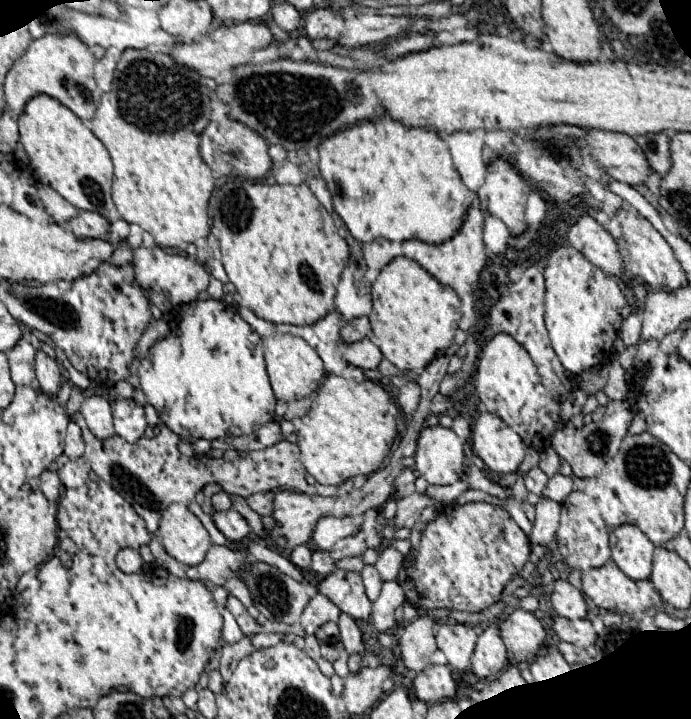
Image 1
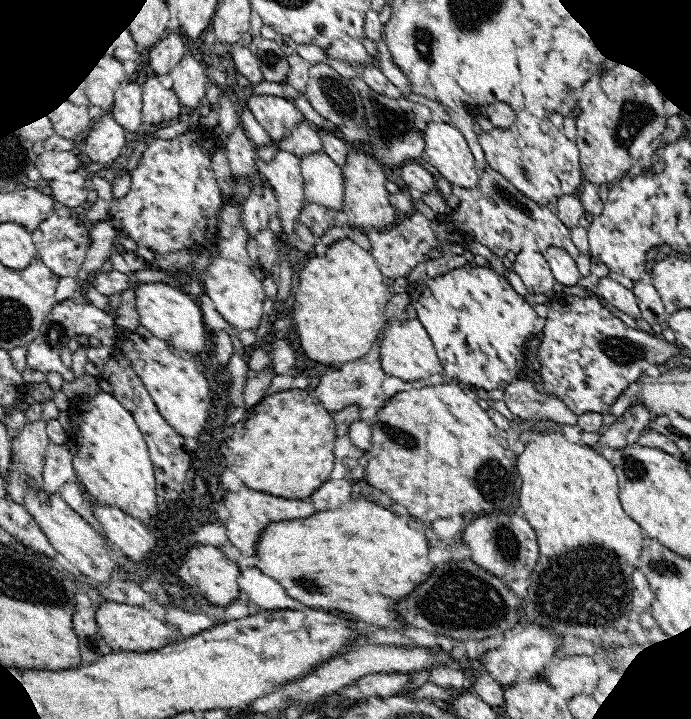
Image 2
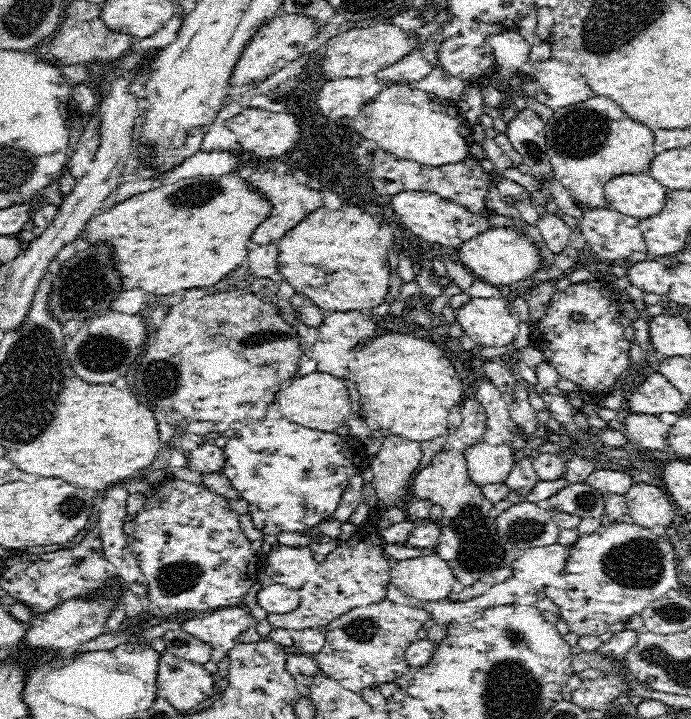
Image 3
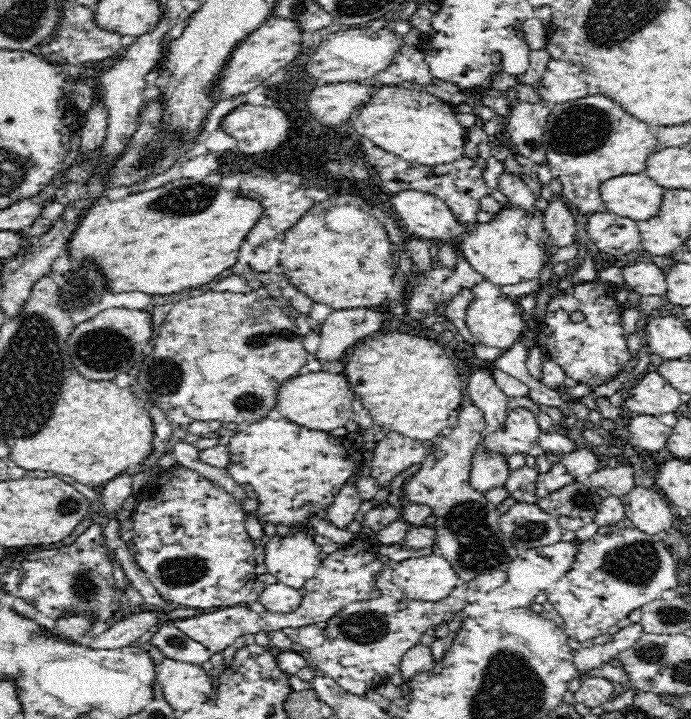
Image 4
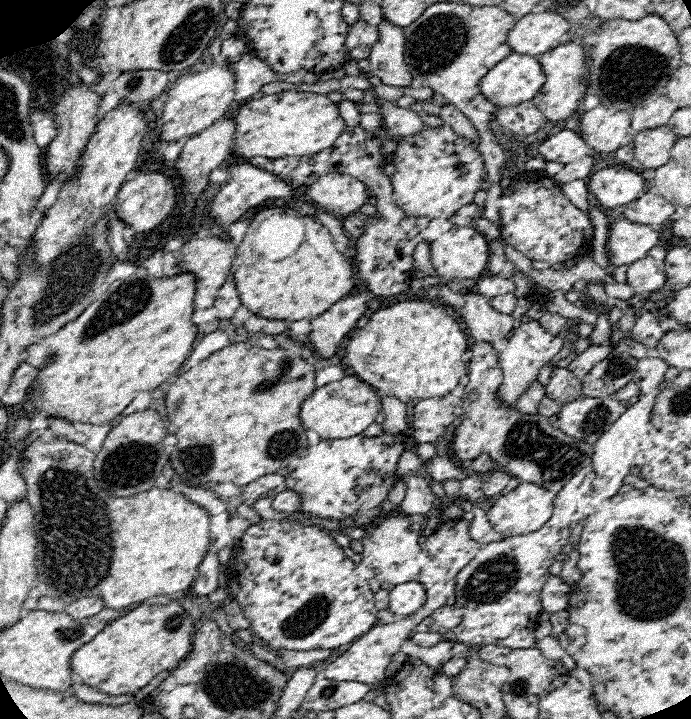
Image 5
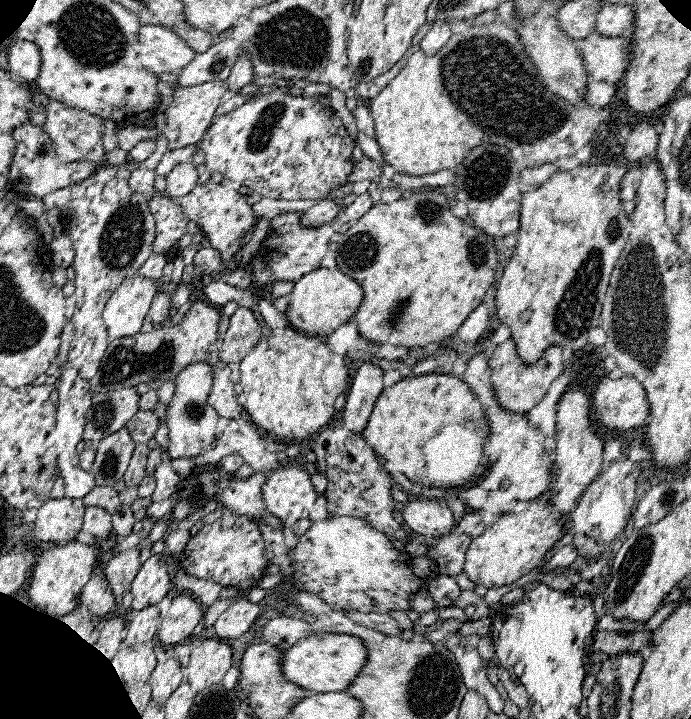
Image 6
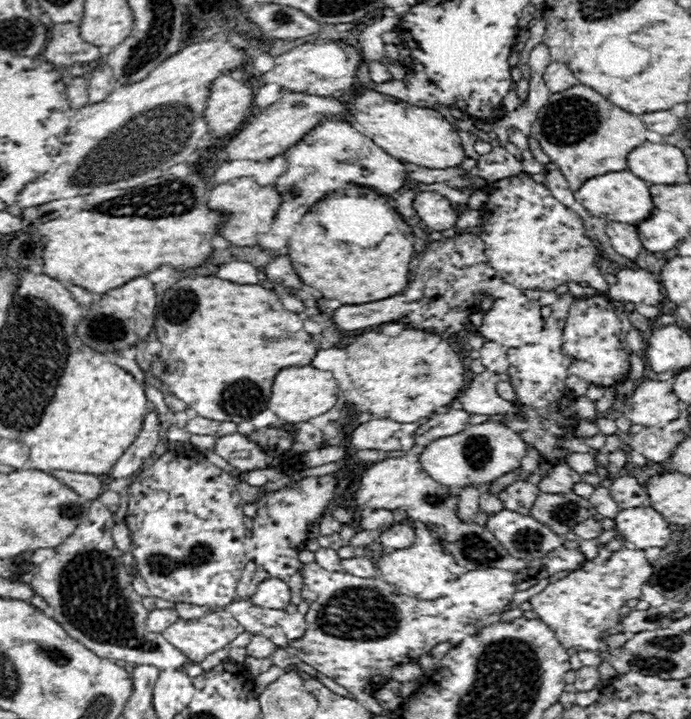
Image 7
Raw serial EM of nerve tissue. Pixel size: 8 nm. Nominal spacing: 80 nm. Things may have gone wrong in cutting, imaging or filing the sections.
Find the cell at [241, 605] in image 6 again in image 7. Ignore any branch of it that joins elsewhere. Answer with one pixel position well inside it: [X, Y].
[633, 286]

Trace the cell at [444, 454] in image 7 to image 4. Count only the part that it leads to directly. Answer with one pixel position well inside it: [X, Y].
[520, 433]

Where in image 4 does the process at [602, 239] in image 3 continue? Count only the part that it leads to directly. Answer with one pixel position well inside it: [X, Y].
[616, 236]

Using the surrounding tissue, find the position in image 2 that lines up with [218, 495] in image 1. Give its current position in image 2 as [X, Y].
[436, 205]

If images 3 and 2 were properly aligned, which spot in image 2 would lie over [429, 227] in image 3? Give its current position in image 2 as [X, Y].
[191, 394]

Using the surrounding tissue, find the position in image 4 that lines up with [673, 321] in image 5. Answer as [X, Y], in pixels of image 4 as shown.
[650, 486]

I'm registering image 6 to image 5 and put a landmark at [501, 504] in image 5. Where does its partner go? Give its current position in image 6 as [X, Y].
[147, 299]

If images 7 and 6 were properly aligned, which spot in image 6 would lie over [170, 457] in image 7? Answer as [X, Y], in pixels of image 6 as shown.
[351, 168]

